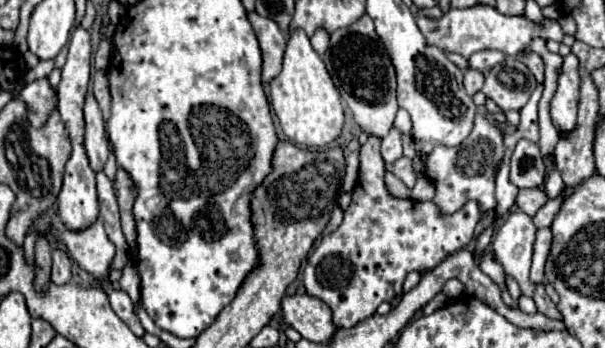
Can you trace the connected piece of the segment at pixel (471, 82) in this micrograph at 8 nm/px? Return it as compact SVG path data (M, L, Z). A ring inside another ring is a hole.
M469 68L469 70L465 70L465 78L463 78L463 84L465 84L465 90L467 90L467 94L469 96L473 96L475 92L479 92L481 88L483 88L483 74L479 72L479 70L473 70L473 68Z

